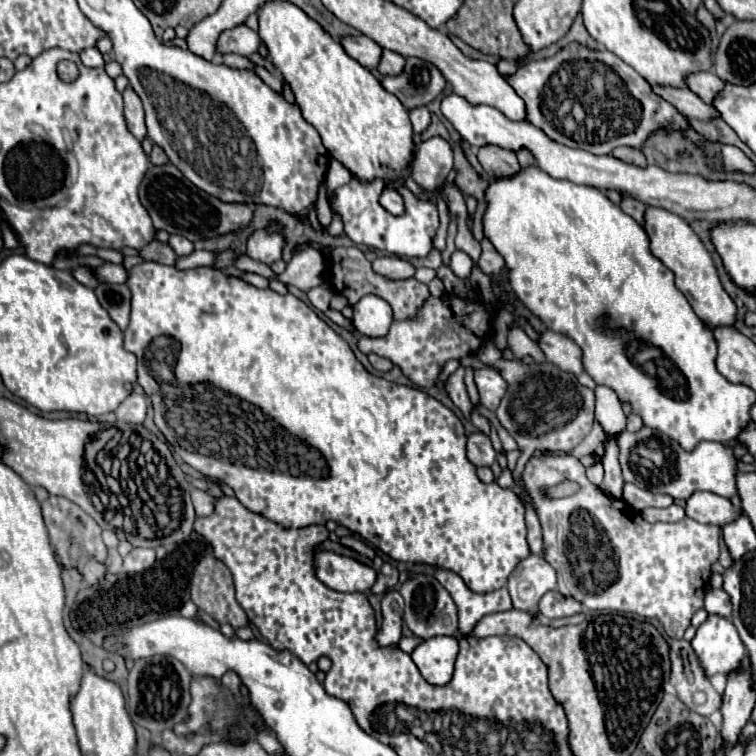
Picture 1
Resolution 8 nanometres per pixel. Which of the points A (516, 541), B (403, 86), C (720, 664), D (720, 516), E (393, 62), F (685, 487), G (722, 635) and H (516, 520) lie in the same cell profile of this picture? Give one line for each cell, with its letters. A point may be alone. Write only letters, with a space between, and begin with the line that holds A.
A H
B
C G
D
E
F

